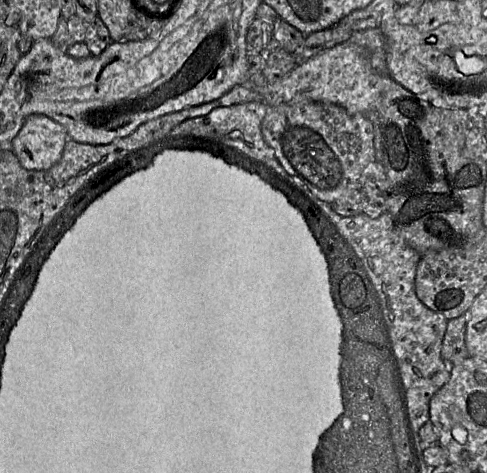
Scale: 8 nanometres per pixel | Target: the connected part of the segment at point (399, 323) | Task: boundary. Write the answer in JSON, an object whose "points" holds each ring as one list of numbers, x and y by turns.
{"points":[[309,194,309,197,329,216,362,260,377,293,405,388,408,419,413,436,417,439,420,428,430,420,429,405,432,397,450,378,449,365,441,355,448,320,427,308,415,292,415,276,421,255,398,234,389,212,384,212,378,218,370,218,365,214,342,217,332,208,332,204,313,194]]}

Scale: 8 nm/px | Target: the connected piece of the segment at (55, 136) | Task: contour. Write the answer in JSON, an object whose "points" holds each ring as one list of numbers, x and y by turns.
{"points":[[31,114,10,146,23,168,47,170,60,160,67,138,60,123,45,115]]}

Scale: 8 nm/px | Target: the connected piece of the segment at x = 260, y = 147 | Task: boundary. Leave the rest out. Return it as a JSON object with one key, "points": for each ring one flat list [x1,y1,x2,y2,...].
{"points":[[252,101,231,106,217,107,206,115,188,118,180,122,170,131,169,135,192,133,219,139,220,141,241,150,247,155,266,163,282,177,291,181,289,179,289,173,286,172,286,169,278,160,274,150,268,145,262,134,261,125,268,106,269,105,266,105,261,101]]}

